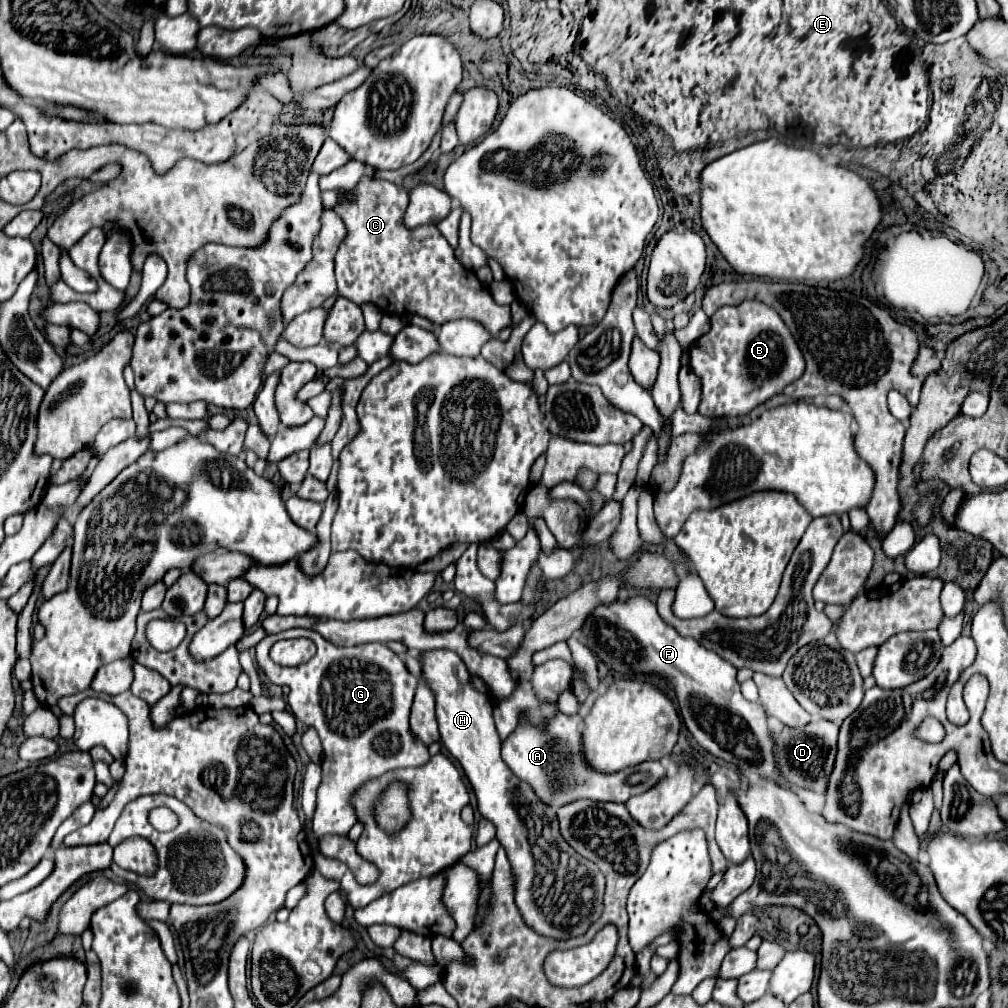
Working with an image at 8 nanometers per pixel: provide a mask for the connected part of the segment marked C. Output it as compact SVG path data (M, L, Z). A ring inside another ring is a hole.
M363 177L353 191L355 199L351 203L341 203L333 211L343 219L347 225L347 237L339 245L337 257L335 257L335 277L339 285L339 295L353 301L355 305L363 303L375 303L383 313L391 313L391 305L397 315L421 315L431 319L437 325L443 325L453 319L469 317L479 323L483 323L493 337L505 327L511 327L511 309L507 305L497 305L487 291L487 287L475 277L473 271L465 269L453 255L453 249L445 241L445 237L439 233L435 225L419 225L415 229L405 227L403 215L407 209L407 191L393 185L391 181L383 181L377 177ZM413 241L421 241L423 247L417 251L413 247Z

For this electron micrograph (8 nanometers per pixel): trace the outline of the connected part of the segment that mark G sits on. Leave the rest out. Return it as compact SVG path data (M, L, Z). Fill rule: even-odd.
M287 629L277 635L267 635L255 651L267 681L291 687L289 707L293 715L319 733L323 745L323 777L313 815L313 833L317 837L349 833L357 817L347 801L361 783L397 767L421 767L429 761L427 747L417 743L409 729L409 709L417 679L407 671L405 661L385 643L337 647L313 629ZM289 637L309 637L317 645L317 655L297 667L273 663L269 657L271 645Z

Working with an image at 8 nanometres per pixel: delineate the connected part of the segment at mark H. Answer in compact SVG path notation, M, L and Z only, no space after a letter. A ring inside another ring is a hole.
M435 649L431 653L425 653L423 655L423 679L435 691L435 697L437 697L437 721L439 721L441 741L447 747L447 751L461 763L469 783L473 785L473 791L477 797L477 809L481 817L495 825L497 829L495 839L507 851L507 857L513 869L513 881L515 881L515 903L517 903L517 909L525 925L529 925L529 929L533 929L535 933L541 933L543 937L553 937L553 939L585 935L589 925L601 917L605 875L601 875L597 865L593 865L591 861L581 857L571 845L567 845L567 841L559 833L555 809L545 805L533 793L533 787L529 787L529 783L519 781L507 769L505 761L501 759L501 739L493 723L491 699L489 695L483 695L469 685L471 673L467 671L461 657L447 649ZM533 843L545 843L541 847L535 847L539 855L533 853Z

